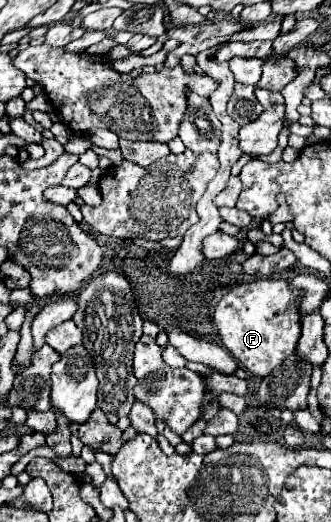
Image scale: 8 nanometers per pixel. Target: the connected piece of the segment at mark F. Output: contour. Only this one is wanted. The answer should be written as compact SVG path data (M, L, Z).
M258 279L234 287L216 305L214 323L224 347L252 375L266 377L294 353L300 337L300 313L296 307L296 297L300 295L284 279Z

